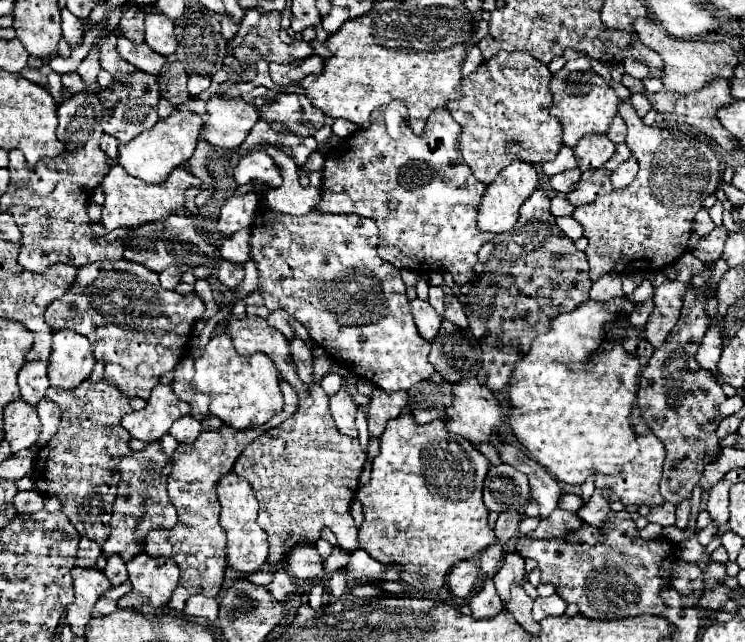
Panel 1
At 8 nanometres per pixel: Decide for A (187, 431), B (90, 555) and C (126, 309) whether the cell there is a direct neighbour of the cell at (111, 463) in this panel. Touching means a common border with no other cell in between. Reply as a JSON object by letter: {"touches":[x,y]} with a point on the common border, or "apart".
{"A":"apart","B":{"touches":[92,539]},"C":{"touches":[116,386]}}

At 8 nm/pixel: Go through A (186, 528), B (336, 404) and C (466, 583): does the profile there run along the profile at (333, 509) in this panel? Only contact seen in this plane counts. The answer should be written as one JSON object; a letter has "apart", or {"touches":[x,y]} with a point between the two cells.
{"A":{"touches":[272,427]},"B":{"touches":[334,422]},"C":"apart"}

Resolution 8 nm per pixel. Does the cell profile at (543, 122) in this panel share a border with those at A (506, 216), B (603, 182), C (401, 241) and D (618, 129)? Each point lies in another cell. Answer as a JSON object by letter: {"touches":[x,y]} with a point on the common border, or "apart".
{"A":{"touches":[511,163]},"B":"apart","C":{"touches":[460,148]},"D":"apart"}

